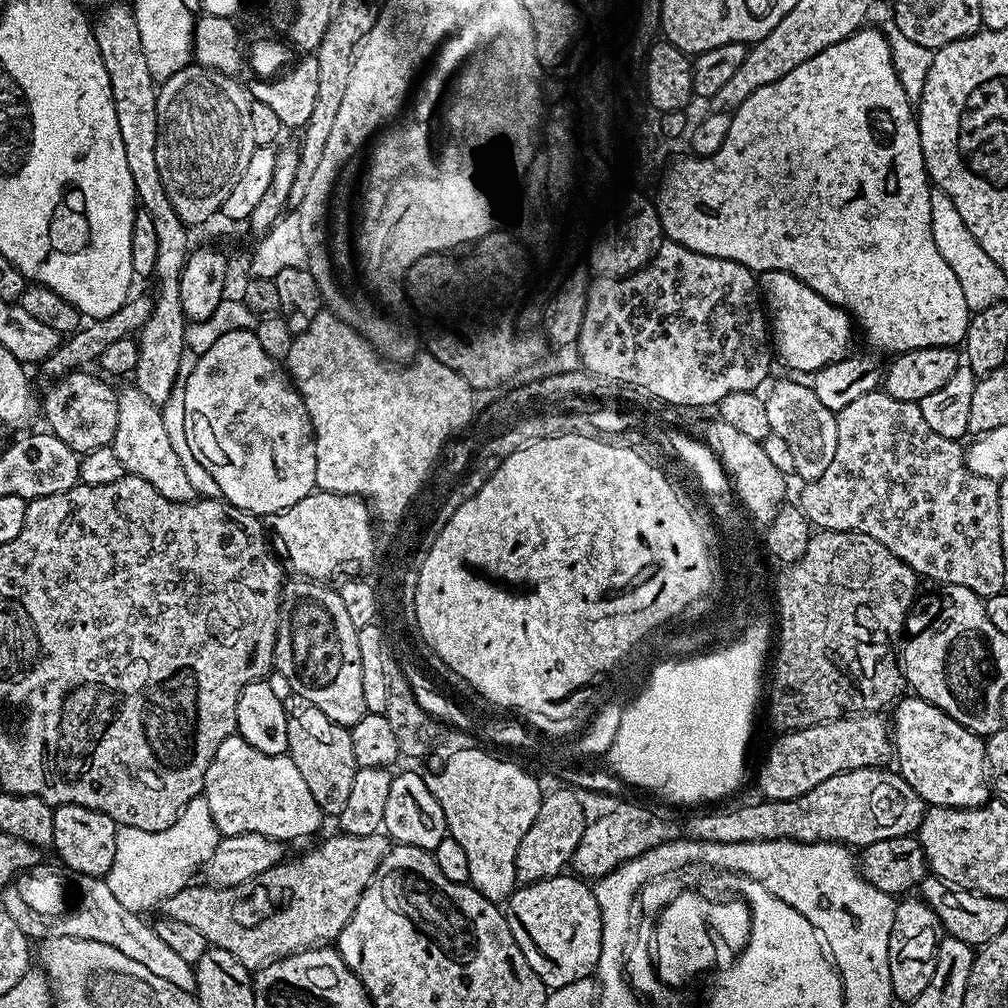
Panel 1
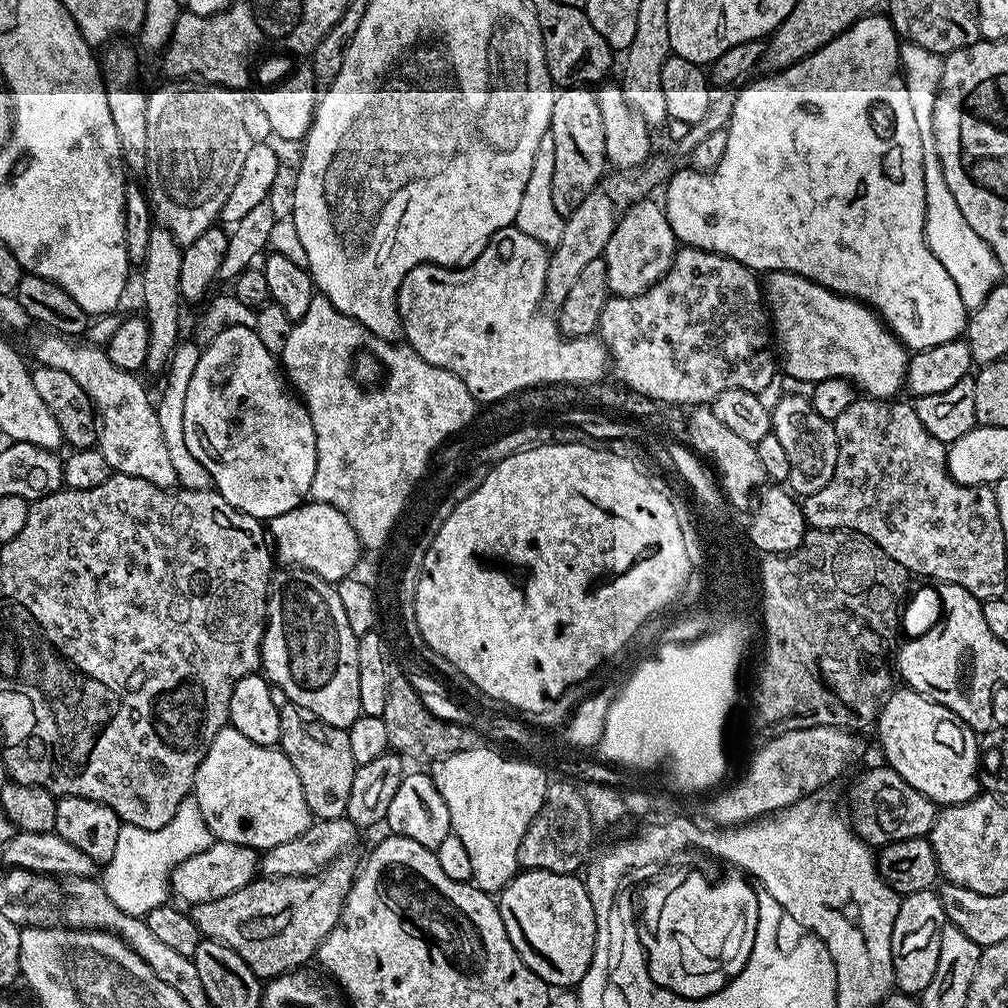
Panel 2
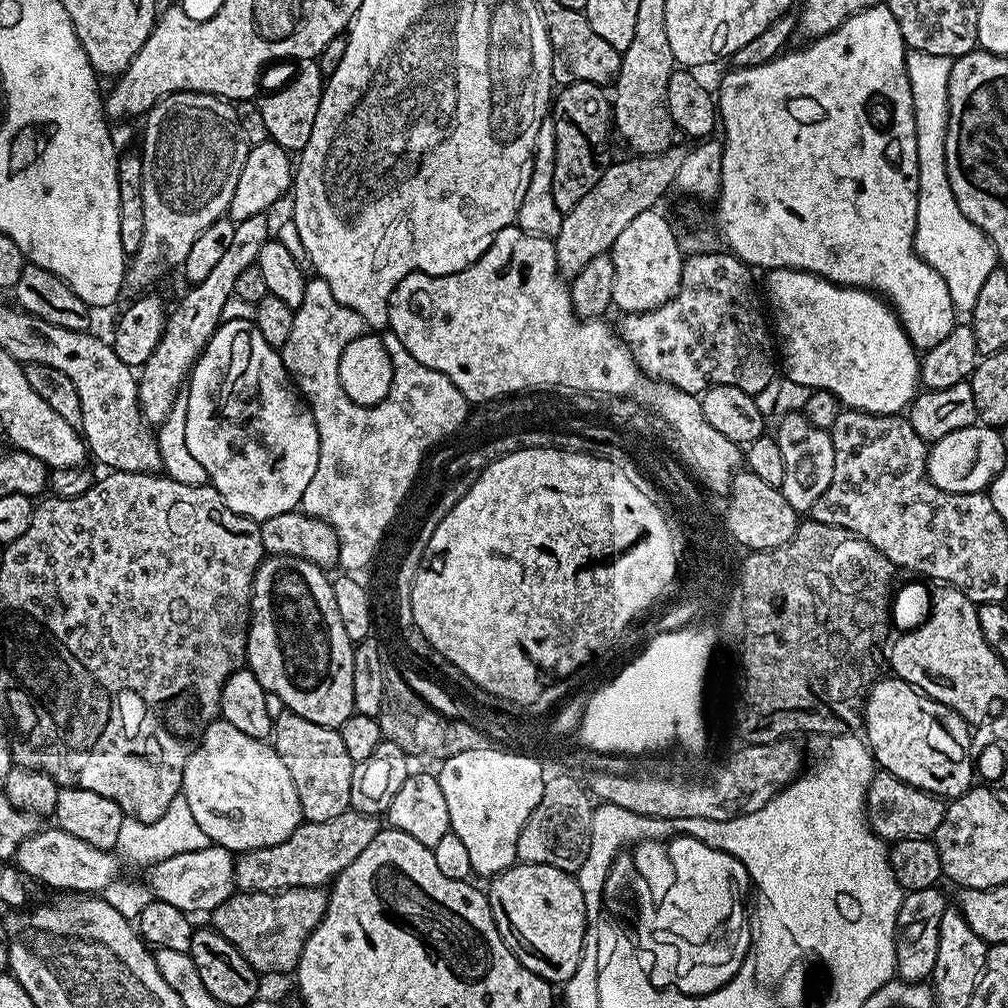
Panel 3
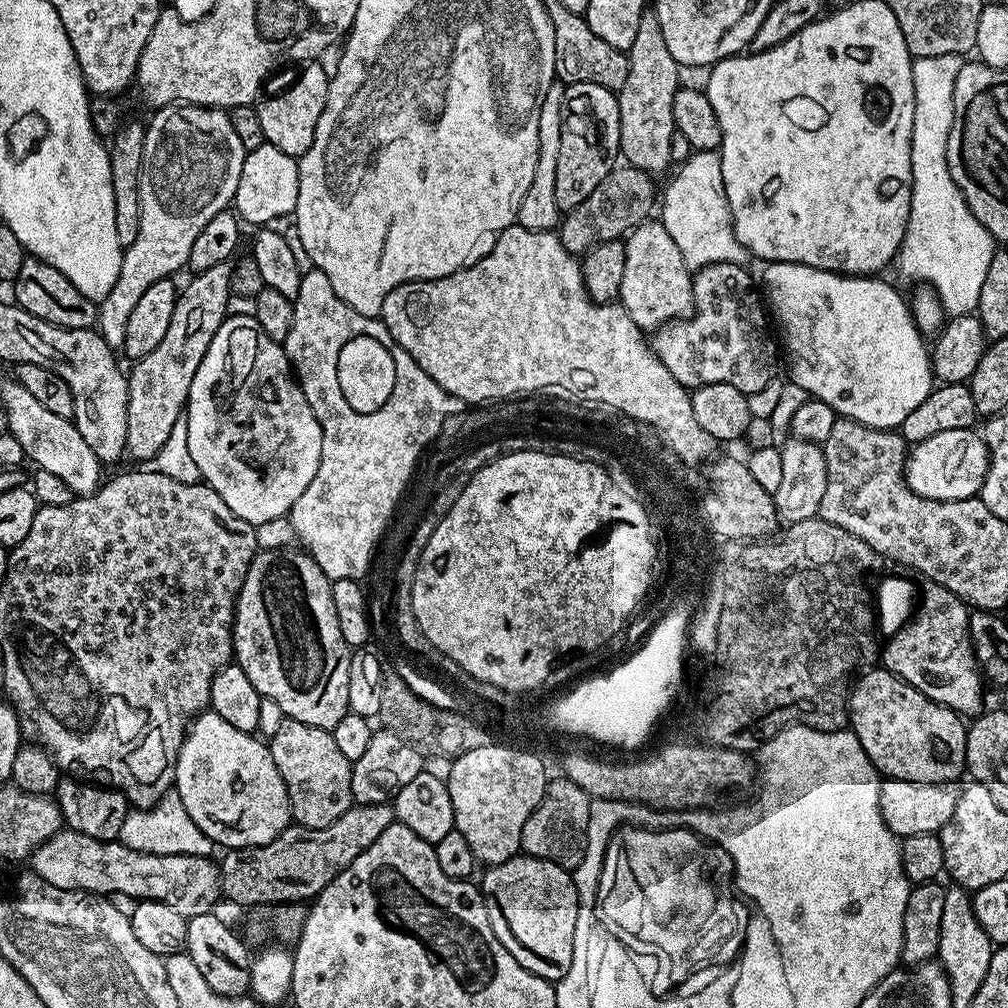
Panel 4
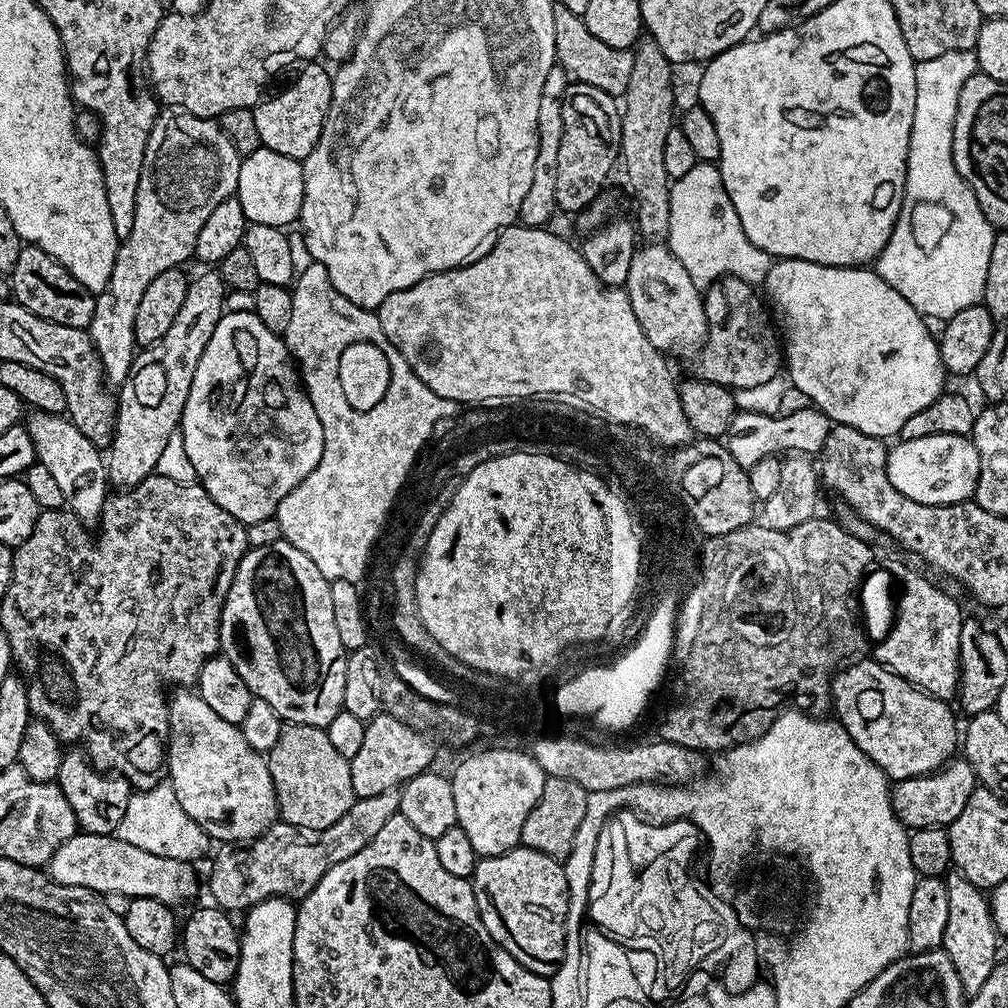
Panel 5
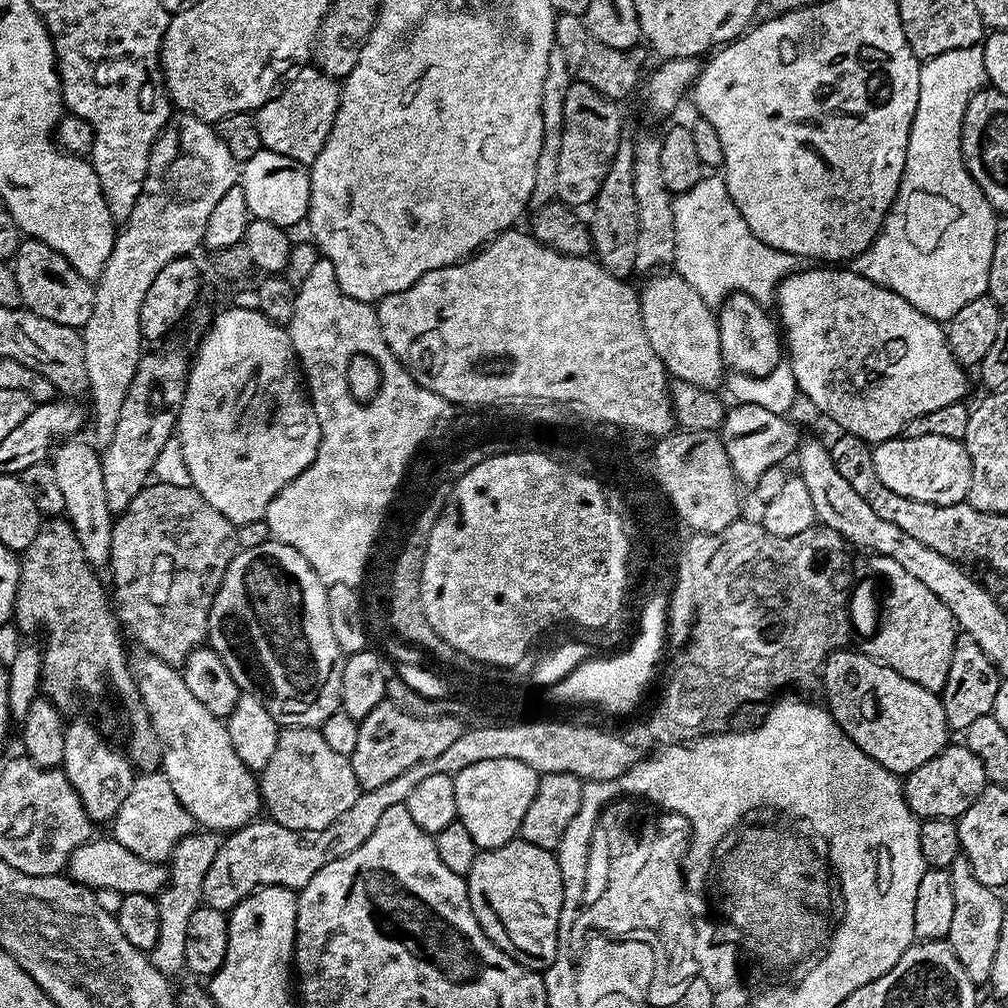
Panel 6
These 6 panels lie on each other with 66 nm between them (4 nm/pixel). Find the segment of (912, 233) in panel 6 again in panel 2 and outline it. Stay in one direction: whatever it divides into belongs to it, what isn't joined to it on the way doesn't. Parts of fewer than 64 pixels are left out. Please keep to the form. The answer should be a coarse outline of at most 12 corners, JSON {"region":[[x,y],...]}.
{"region":[[900,45],[918,118],[926,182],[926,242],[964,307],[1001,283],[998,258],[966,222],[932,133],[944,56]]}

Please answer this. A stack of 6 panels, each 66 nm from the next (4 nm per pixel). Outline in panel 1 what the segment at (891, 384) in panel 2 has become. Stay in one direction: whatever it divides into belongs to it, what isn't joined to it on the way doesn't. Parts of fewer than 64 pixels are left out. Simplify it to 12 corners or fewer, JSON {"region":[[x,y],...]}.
{"region":[[788,272],[758,283],[775,351],[815,374],[849,355],[848,313]]}

